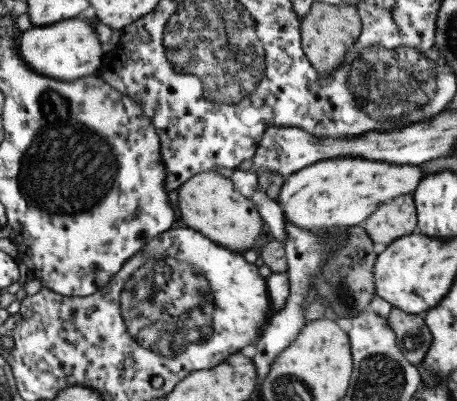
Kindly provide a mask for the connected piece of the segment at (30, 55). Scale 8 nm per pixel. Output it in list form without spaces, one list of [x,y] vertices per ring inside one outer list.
[[[82,17],[56,22],[46,27],[31,27],[17,36],[17,53],[27,67],[46,78],[58,82],[74,82],[92,75],[101,64],[104,53],[100,50],[97,32]]]

